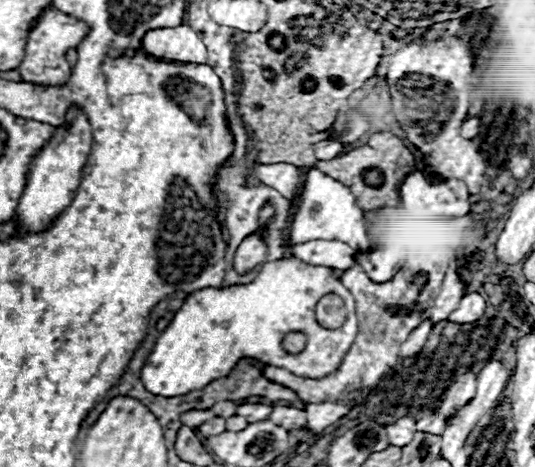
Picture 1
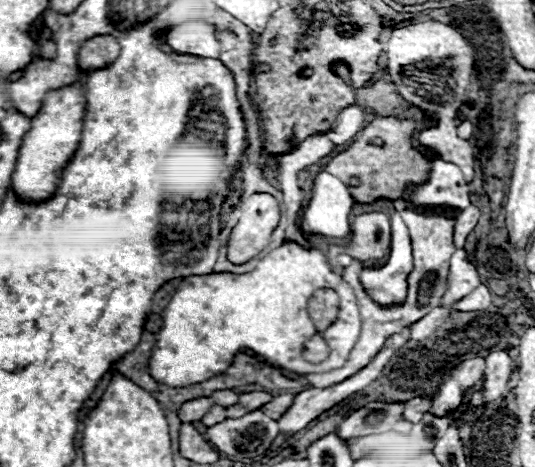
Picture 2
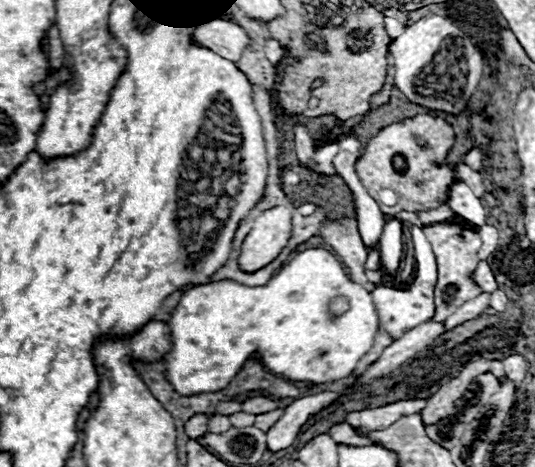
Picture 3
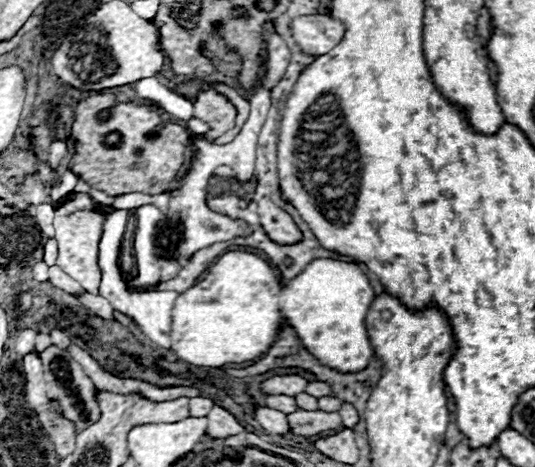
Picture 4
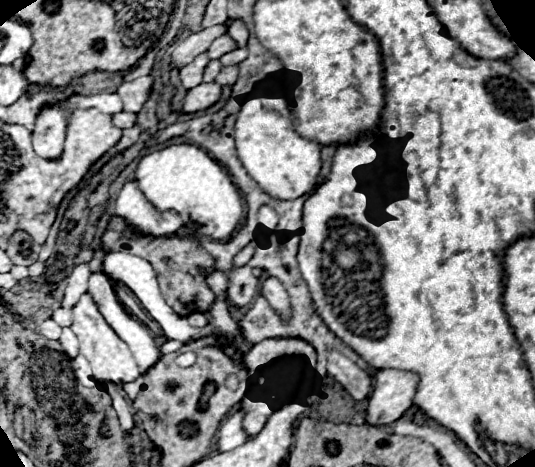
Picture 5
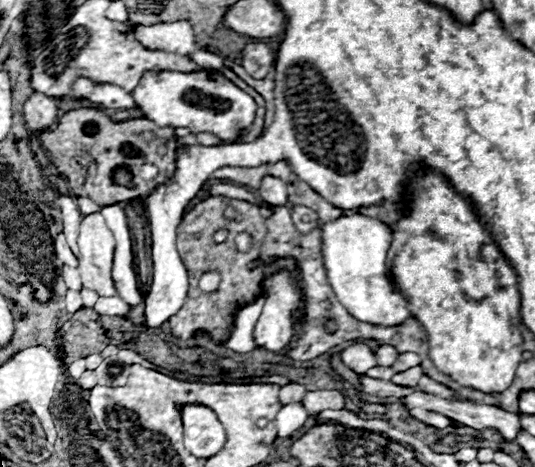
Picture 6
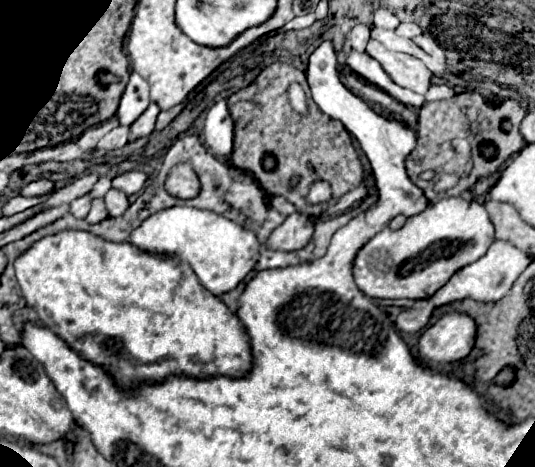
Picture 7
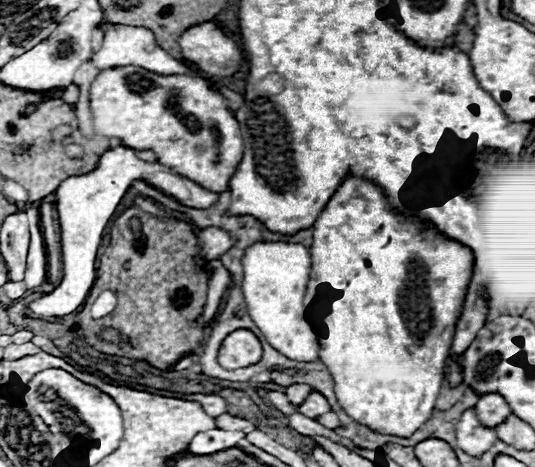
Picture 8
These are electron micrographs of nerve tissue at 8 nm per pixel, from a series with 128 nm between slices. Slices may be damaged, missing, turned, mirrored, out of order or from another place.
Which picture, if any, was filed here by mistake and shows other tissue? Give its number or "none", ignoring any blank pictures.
none

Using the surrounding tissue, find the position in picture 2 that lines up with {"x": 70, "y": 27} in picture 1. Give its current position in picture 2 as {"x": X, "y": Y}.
{"x": 59, "y": 29}

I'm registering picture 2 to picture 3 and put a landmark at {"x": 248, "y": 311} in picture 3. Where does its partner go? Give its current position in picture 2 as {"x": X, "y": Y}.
{"x": 240, "y": 297}

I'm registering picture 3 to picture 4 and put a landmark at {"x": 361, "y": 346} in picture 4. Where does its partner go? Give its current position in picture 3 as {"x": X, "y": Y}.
{"x": 185, "y": 361}

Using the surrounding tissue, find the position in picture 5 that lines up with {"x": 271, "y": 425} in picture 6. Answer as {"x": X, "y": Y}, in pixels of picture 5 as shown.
{"x": 102, "y": 110}

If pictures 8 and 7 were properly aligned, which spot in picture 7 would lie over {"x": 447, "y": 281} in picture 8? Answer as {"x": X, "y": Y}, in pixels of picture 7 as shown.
{"x": 129, "y": 393}

